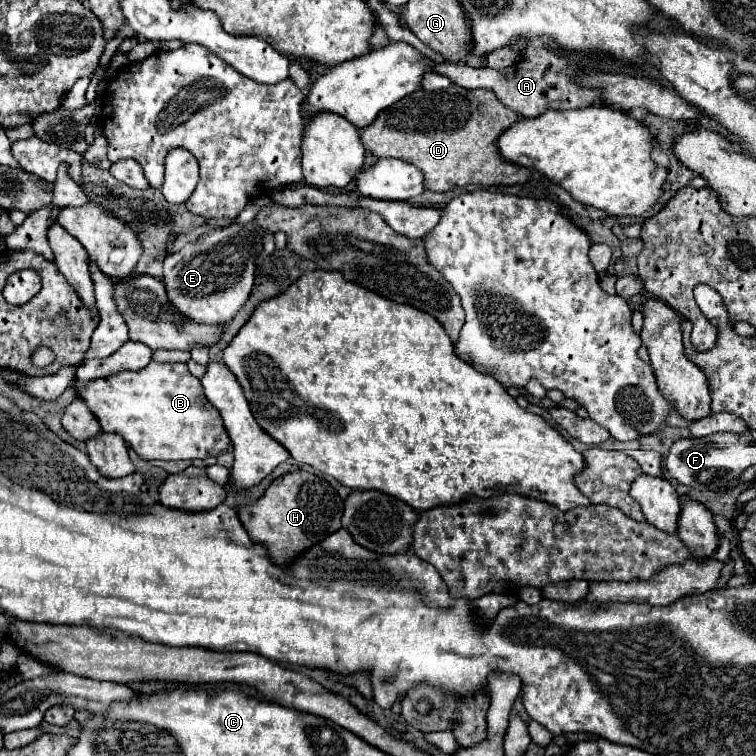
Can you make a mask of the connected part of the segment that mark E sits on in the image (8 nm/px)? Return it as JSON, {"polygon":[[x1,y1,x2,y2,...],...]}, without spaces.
{"polygon":[[256,220,244,226,232,222,226,228,212,230,196,242,186,244,180,252,166,256,162,280,166,284,168,302,196,324,226,326,252,292,256,270,254,260,262,250,262,234,264,230]]}

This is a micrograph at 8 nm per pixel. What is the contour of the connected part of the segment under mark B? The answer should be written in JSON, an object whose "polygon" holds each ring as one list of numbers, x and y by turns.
{"polygon":[[152,360,138,372,120,372,90,384,78,382,76,388,78,394,86,400,88,408,100,420,102,432,120,434,142,460,204,460,208,456,224,454,230,446,230,438,220,420,220,414,216,408,212,408,212,404,208,404,200,380,188,372,186,364,160,364]]}

